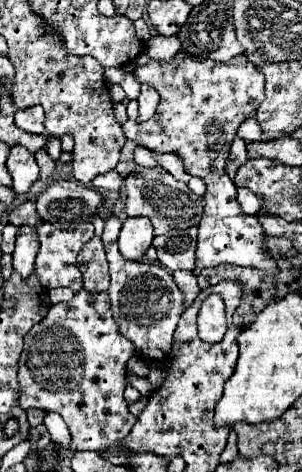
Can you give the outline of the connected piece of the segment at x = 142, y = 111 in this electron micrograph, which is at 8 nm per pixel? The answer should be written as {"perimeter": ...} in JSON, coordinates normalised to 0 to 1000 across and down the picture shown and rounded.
{"perimeter":[[[474,176],[467,180],[467,201],[454,206],[454,218],[460,218],[460,252],[454,256],[487,256],[487,252],[500,252],[500,244],[520,231],[526,201],[520,201],[520,193],[500,180]]]}

